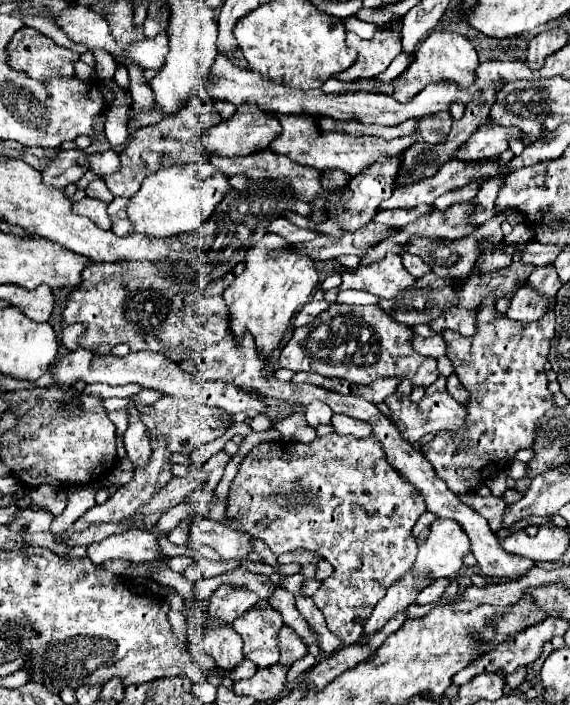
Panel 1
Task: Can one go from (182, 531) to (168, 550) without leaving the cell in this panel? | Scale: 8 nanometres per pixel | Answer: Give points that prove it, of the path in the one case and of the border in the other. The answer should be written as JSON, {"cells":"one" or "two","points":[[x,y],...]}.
{"cells":"two","points":[[169,533],[167,534],[167,538],[173,544],[176,544],[177,546],[191,545]]}

